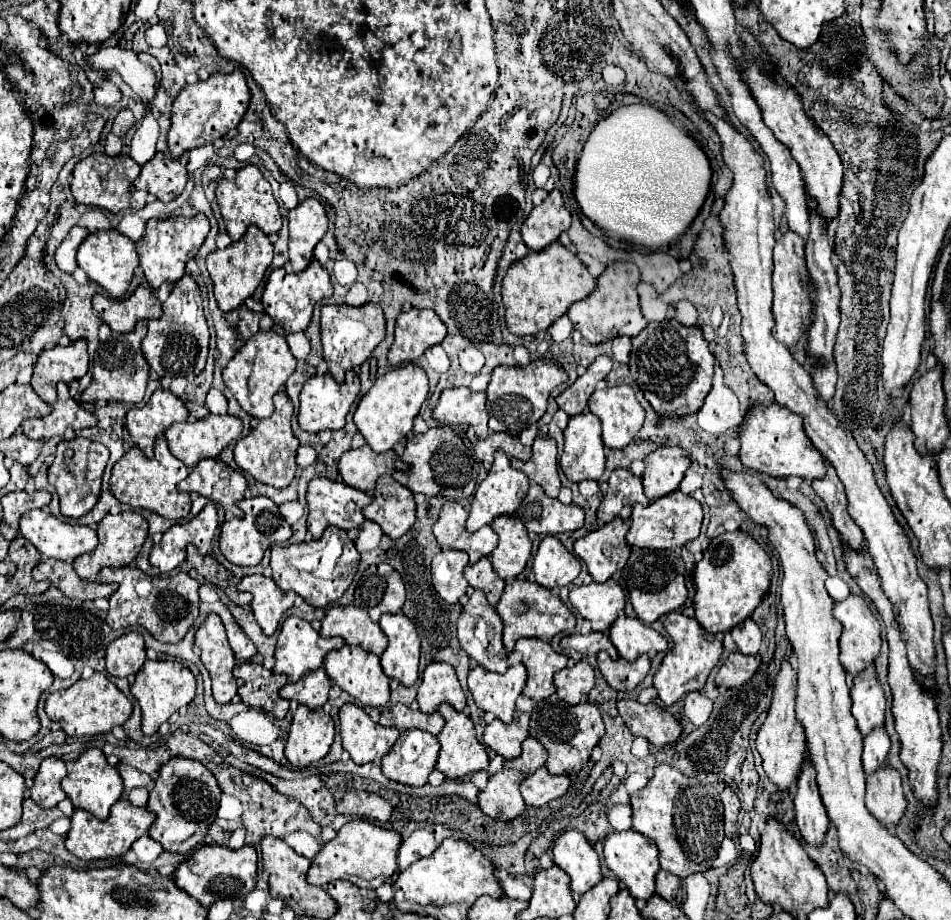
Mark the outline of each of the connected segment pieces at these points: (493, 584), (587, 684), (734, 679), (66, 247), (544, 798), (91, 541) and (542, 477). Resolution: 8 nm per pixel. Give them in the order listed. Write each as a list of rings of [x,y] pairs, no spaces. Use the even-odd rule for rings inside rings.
[[[483,557],[477,565],[469,565],[465,569],[465,579],[473,589],[481,589],[493,607],[499,603],[505,591],[505,581],[495,573],[489,557]]]
[[[579,661],[573,667],[565,667],[555,675],[557,697],[569,705],[579,705],[581,697],[587,695],[593,685],[595,673],[587,661]]]
[[[731,653],[725,665],[717,673],[717,685],[723,685],[727,689],[737,689],[743,683],[751,681],[759,665],[761,665],[761,655]]]
[[[73,227],[69,231],[69,235],[63,239],[63,243],[59,245],[57,253],[55,253],[55,261],[57,261],[57,267],[61,267],[63,271],[67,273],[73,273],[77,263],[75,263],[75,253],[79,249],[79,245],[83,243],[83,239],[89,235],[89,229],[85,227]]]
[[[545,767],[537,769],[537,773],[529,775],[521,783],[521,795],[527,805],[541,807],[553,799],[559,799],[571,787],[571,779],[565,775],[551,775]]]
[[[33,509],[33,511],[25,513],[21,517],[19,525],[21,525],[21,535],[27,541],[31,541],[39,549],[41,555],[53,557],[53,559],[61,559],[61,561],[67,561],[67,563],[73,563],[83,553],[91,553],[97,547],[97,543],[99,543],[99,537],[97,537],[97,533],[91,527],[73,525],[69,521],[57,519],[47,509]]]
[[[539,435],[533,443],[533,457],[529,461],[511,459],[511,467],[523,471],[529,477],[529,481],[541,485],[549,497],[559,495],[561,479],[559,479],[555,439]]]

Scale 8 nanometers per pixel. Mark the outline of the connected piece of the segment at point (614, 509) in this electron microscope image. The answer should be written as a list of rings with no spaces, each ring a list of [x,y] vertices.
[[[615,469],[609,477],[609,489],[597,509],[597,517],[605,523],[613,521],[615,517],[629,519],[635,503],[649,505],[649,499],[643,493],[641,477],[635,477],[627,469]]]

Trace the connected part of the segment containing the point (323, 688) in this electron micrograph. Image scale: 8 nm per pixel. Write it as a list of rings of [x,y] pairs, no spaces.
[[[323,669],[311,671],[301,677],[297,683],[287,683],[279,693],[285,699],[295,699],[309,709],[319,709],[325,705],[331,689],[331,679]]]

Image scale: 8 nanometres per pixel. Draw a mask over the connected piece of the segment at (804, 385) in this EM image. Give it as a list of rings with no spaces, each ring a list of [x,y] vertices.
[[[705,113],[705,119],[715,127],[715,131],[721,137],[723,149],[723,163],[733,171],[733,187],[725,195],[725,207],[719,215],[723,225],[723,241],[725,249],[729,253],[729,263],[735,277],[735,291],[737,291],[737,305],[743,315],[741,333],[745,339],[745,355],[755,371],[755,375],[769,385],[769,389],[775,393],[775,401],[803,417],[805,431],[813,445],[821,451],[821,455],[837,469],[839,479],[845,485],[847,493],[847,511],[853,517],[853,521],[863,529],[867,551],[871,553],[875,567],[881,577],[881,589],[895,605],[895,615],[901,625],[903,639],[907,643],[909,651],[909,663],[913,671],[917,671],[917,677],[921,679],[921,685],[935,687],[935,683],[929,679],[933,677],[933,619],[929,611],[927,601],[927,585],[917,573],[917,559],[911,551],[909,537],[905,535],[903,527],[897,523],[891,505],[883,497],[879,485],[875,483],[873,469],[869,461],[865,459],[863,451],[857,447],[853,435],[849,429],[845,429],[837,417],[831,413],[831,409],[821,401],[817,395],[817,389],[813,387],[813,381],[809,379],[809,371],[797,363],[791,355],[791,351],[781,345],[773,337],[775,317],[771,311],[773,305],[773,285],[771,285],[771,273],[773,273],[773,247],[775,247],[775,227],[773,227],[773,203],[771,195],[767,191],[767,171],[763,155],[757,153],[757,149],[751,145],[751,141],[737,131],[733,123],[729,123],[727,117],[715,117],[713,113]]]

